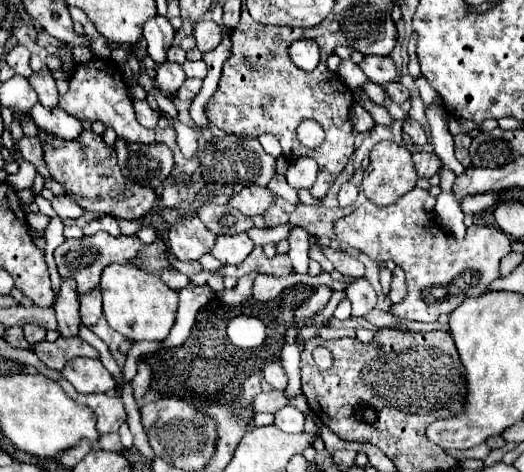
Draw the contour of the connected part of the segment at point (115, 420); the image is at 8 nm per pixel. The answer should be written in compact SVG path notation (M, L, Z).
M64 378L58 380L58 384L64 388L64 392L78 400L80 404L86 404L88 408L92 408L92 412L98 418L98 432L100 434L108 434L108 432L118 432L118 428L124 424L126 420L126 412L124 412L124 404L122 398L114 396L106 396L106 394L78 394Z

